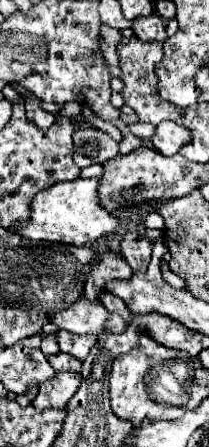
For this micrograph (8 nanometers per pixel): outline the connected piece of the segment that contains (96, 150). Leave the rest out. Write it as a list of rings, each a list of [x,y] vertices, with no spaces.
[[[87,128],[75,132],[75,156],[79,168],[87,168],[91,164],[103,164],[119,154],[119,144],[109,138],[105,132]]]

